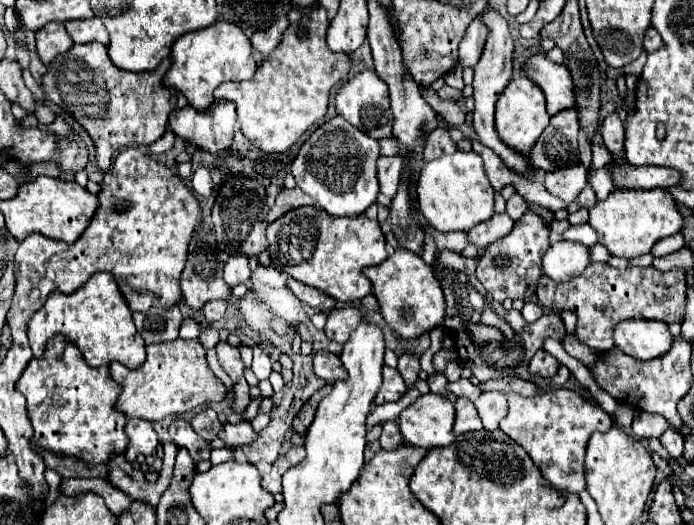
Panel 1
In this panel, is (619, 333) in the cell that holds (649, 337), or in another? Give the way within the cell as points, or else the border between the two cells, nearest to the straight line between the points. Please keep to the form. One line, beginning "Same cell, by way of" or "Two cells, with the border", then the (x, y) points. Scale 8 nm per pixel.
Same cell, by way of (626, 327)

